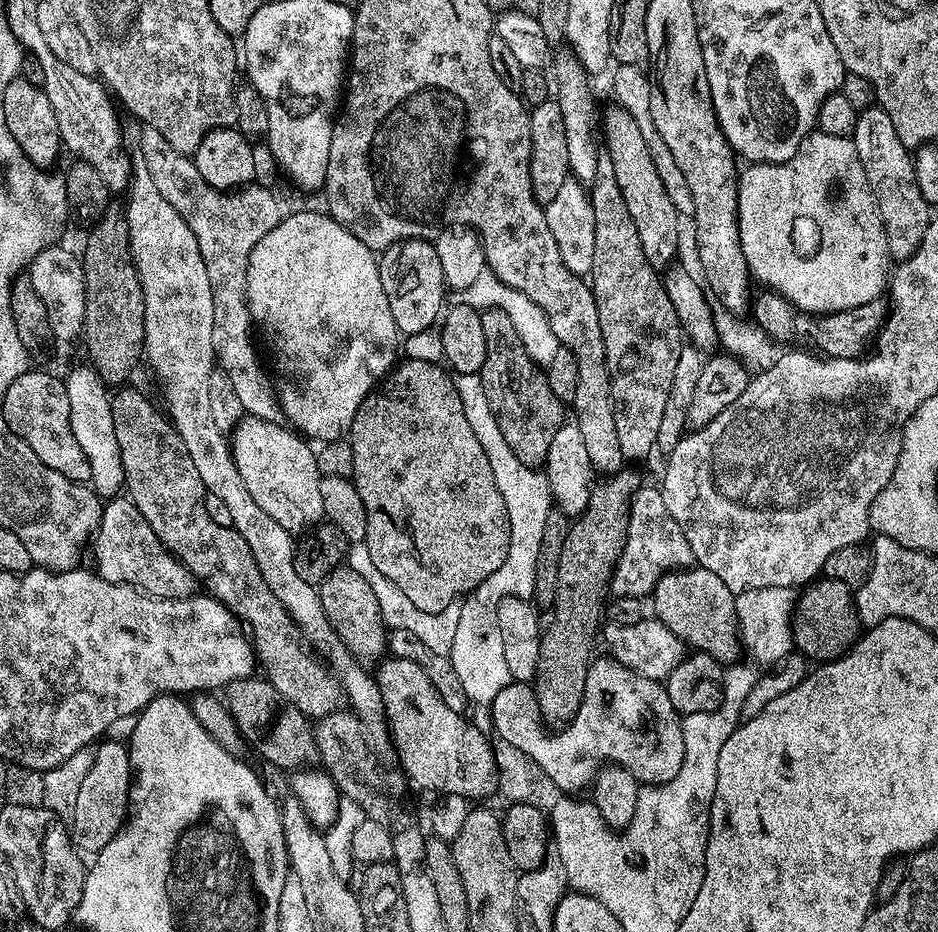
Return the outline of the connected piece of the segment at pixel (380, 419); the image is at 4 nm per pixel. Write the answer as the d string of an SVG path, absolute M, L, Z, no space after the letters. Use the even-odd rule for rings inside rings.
M408 358L404 362L405 364L397 363L389 371L378 387L365 398L364 404L358 406L358 414L354 414L354 422L350 429L350 443L354 448L354 470L350 479L355 484L358 494L362 494L362 502L366 506L368 525L364 543L370 550L374 566L378 566L378 570L382 570L382 574L386 574L386 578L390 578L390 582L394 582L394 586L398 586L400 593L410 602L414 602L418 610L437 613L453 607L479 584L486 582L486 578L490 578L490 574L494 574L494 570L498 570L502 562L506 562L506 550L510 550L510 518L506 514L506 502L502 502L502 494L498 494L498 485L494 482L494 470L490 470L490 461L482 451L478 434L474 434L470 421L466 418L466 410L462 408L462 400L449 369L443 363L434 361ZM363 444L385 444L388 448L400 449L397 452L384 452L379 456L376 452L363 452Z

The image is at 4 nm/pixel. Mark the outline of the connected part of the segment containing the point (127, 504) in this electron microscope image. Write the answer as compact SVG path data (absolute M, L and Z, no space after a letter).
M117 495L104 504L100 525L96 527L90 541L90 556L91 552L93 558L96 559L96 565L94 565L96 575L102 577L106 582L131 584L132 587L147 592L157 600L187 600L197 591L198 581L191 570L169 552L168 547L158 538L158 534L154 534L154 530L150 530L150 522L146 522L146 518L140 513L138 506L134 506L134 502L128 499L127 495Z

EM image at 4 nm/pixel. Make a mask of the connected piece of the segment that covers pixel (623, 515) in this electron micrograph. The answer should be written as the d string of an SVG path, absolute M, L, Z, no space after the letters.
M624 466L620 469L619 472L613 472L611 474L605 475L604 480L601 482L593 483L592 486L592 497L590 502L586 506L586 510L580 516L575 517L571 521L571 528L569 533L566 534L566 544L562 549L562 558L559 559L558 565L558 588L557 588L557 597L554 598L551 607L550 613L552 613L552 621L547 621L546 627L543 629L541 638L540 638L540 658L539 658L539 670L536 672L536 678L534 681L534 691L536 694L536 705L540 707L540 718L544 721L545 725L548 726L563 726L571 722L578 714L578 710L582 706L582 698L584 697L584 687L586 686L586 674L588 673L588 665L592 663L594 659L594 653L596 644L598 648L598 633L602 628L602 613L606 608L606 599L604 600L604 592L606 596L606 589L612 583L612 569L615 568L618 558L622 554L622 550L626 546L626 534L628 533L628 506L632 502L632 496L634 493L642 486L642 480L640 476L635 472L635 467Z

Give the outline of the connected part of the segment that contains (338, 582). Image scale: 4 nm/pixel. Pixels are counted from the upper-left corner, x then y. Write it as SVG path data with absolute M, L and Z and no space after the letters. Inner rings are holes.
M347 566L335 568L318 585L318 591L325 618L354 657L385 655L389 647L390 632L382 618L382 610L378 606L378 597L374 595L374 589L370 582L366 582L366 578L362 578L362 574L358 574L358 570Z

